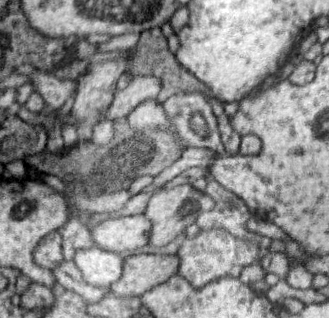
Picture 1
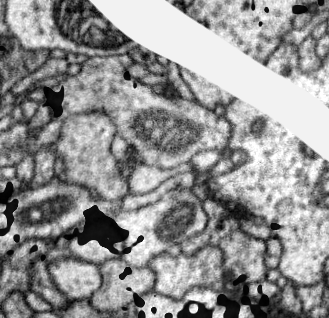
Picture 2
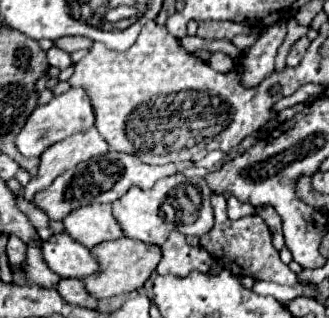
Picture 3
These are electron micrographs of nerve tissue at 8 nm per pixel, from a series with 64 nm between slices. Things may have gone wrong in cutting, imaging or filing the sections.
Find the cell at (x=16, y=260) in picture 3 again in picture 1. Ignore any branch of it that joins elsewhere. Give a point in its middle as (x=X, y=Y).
(x=40, y=296)

